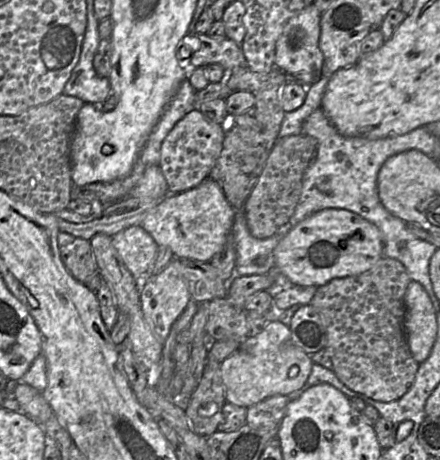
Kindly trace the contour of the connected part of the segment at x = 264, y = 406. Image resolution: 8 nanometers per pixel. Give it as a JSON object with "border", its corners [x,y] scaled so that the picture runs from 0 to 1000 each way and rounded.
{"border":[[[693,848],[666,852],[657,861],[623,859],[561,887],[559,922],[573,930],[632,930],[655,880],[680,865]]]}

